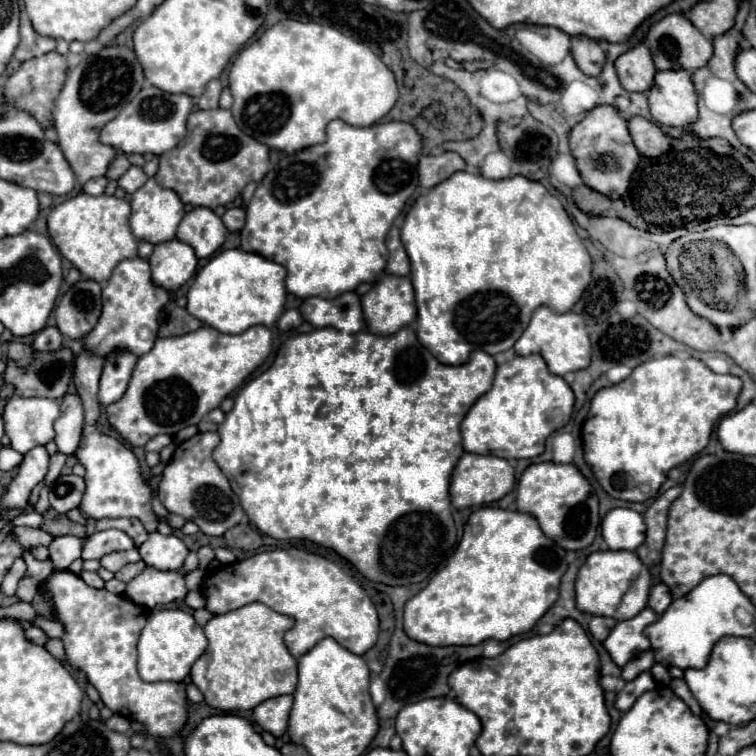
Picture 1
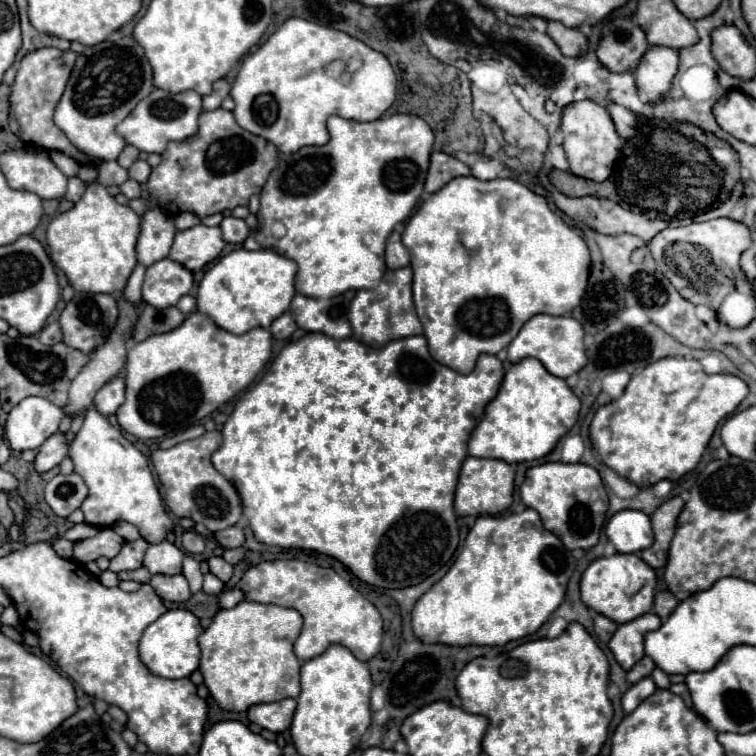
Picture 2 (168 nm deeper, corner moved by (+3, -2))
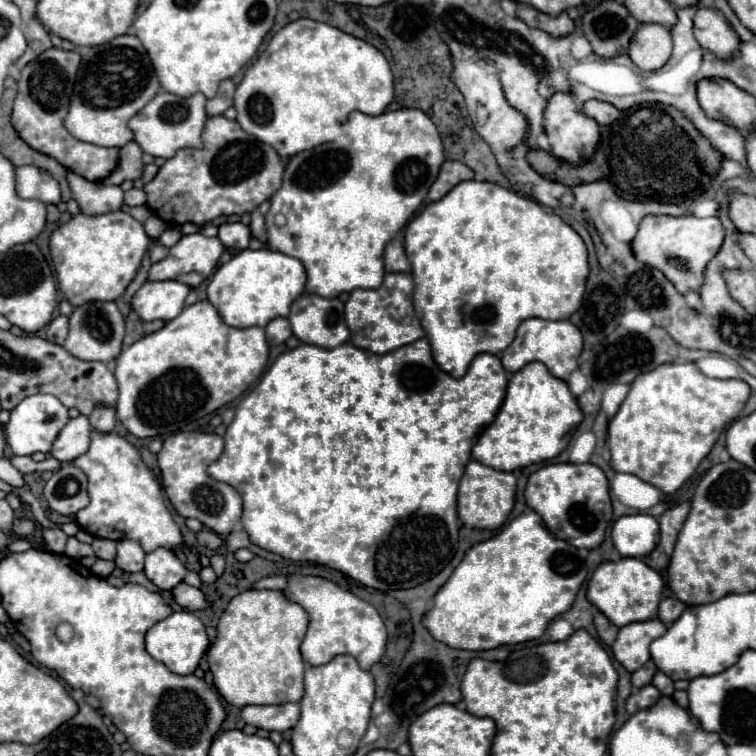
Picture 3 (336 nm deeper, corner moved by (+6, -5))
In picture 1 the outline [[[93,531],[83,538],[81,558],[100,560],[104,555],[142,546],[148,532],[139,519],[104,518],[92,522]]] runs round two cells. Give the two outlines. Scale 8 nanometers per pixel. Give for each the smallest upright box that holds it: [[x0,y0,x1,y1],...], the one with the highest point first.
[[92,517,148,548],[81,529,136,560]]

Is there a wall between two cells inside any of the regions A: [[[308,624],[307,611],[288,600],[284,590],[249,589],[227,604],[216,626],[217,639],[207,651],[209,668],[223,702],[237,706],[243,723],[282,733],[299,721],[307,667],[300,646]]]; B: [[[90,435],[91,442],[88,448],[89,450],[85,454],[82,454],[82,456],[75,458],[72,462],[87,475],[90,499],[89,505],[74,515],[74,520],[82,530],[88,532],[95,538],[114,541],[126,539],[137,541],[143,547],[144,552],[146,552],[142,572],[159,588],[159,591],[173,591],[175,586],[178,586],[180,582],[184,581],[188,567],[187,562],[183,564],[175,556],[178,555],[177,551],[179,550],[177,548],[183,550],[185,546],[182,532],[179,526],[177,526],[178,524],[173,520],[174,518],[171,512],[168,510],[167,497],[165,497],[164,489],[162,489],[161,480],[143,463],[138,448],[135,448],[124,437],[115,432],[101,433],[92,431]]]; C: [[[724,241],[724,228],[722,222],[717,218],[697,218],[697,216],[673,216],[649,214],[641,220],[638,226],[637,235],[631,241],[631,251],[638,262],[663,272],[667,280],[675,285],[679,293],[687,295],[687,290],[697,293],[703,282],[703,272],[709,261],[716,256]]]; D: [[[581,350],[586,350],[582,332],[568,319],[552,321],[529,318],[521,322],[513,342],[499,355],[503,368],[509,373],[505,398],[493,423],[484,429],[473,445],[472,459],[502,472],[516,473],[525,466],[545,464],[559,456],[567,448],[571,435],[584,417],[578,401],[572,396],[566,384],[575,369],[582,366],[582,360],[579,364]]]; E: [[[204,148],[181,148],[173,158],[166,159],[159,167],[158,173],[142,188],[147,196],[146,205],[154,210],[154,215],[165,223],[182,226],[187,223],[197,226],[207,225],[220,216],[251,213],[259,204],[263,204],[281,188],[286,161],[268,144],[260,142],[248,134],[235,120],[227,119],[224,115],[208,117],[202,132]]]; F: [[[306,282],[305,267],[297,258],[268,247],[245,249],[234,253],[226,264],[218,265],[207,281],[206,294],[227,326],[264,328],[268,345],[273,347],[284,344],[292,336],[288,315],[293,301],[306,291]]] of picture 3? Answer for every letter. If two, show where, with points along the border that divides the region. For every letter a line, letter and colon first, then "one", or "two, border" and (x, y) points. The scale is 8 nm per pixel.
A: two, border (299, 703), (250, 704), (244, 705), (237, 710)
B: two, border (176, 552), (167, 547), (157, 547), (146, 553)
C: one
D: two, border (509, 374), (529, 361), (540, 361), (553, 375), (565, 381)
E: one
F: two, border (287, 317), (274, 317), (264, 328)

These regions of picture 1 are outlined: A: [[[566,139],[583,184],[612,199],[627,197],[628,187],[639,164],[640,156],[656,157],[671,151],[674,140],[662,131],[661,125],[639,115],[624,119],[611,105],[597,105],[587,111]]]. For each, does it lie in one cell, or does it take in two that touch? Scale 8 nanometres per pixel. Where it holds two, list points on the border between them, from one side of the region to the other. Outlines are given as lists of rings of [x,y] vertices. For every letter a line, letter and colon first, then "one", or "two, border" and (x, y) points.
A: two, border (626, 120), (626, 128), (630, 139), (640, 155)

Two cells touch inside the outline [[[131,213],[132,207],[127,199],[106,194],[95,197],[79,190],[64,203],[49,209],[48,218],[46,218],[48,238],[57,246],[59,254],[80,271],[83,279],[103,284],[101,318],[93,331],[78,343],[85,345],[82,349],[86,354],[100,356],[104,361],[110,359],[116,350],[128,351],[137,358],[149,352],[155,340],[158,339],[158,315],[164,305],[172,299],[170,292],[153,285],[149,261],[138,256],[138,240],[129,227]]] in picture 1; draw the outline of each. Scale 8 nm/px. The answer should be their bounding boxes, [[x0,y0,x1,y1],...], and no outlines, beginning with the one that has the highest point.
[[46,191,138,284],[78,256,172,359]]

